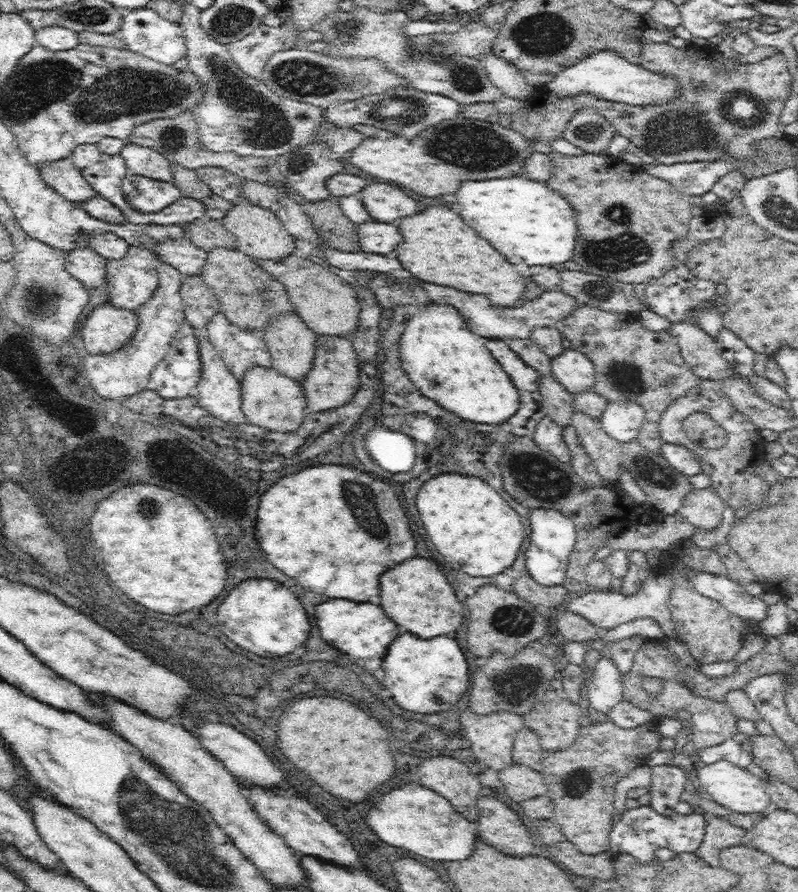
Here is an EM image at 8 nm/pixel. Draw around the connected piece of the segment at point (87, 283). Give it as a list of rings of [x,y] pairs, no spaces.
[[[88,244],[71,249],[64,254],[65,269],[86,289],[104,285],[104,258],[100,257]]]

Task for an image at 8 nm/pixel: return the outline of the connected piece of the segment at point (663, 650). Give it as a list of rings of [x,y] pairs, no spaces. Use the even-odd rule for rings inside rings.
[[[664,636],[662,638],[645,638],[634,653],[632,664],[619,674],[619,681],[621,682],[620,701],[628,702],[645,710],[649,716],[652,716],[653,720],[670,718],[672,721],[682,722],[683,727],[688,726],[690,728],[689,738],[692,739],[692,744],[696,749],[701,749],[719,743],[736,731],[736,715],[724,700],[696,693],[688,685],[688,668],[689,665],[682,662],[674,654],[670,642]],[[648,677],[666,680],[664,692],[654,700],[643,689],[643,681]]]

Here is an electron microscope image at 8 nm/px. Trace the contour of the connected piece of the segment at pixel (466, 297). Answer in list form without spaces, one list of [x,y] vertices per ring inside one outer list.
[[[420,280],[420,283],[426,287],[429,300],[453,304],[468,322],[471,331],[486,339],[500,339],[505,341],[512,336],[526,339],[534,326],[556,325],[563,314],[566,314],[571,308],[576,307],[575,300],[570,298],[570,295],[562,294],[558,289],[552,291],[543,290],[542,294],[533,300],[520,301],[518,304],[495,305],[491,304],[486,298],[486,295],[482,293],[459,291],[457,288],[448,285],[422,280]]]

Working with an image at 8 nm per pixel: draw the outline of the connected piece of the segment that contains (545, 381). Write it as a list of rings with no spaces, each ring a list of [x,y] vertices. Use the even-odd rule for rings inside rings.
[[[538,375],[536,384],[541,395],[543,409],[554,422],[564,426],[571,424],[572,412],[571,392],[567,391],[556,378]]]

